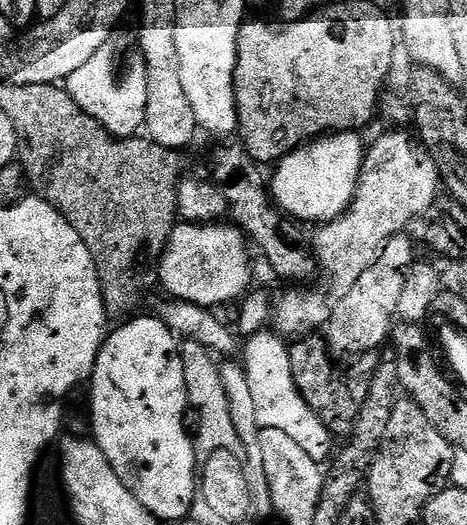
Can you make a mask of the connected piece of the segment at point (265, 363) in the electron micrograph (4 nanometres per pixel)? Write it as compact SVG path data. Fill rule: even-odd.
M264 329L245 342L241 365L248 377L249 389L254 398L259 427L279 429L292 437L297 445L319 464L324 464L334 452L333 436L323 422L308 407L293 381L289 363L290 348L275 332Z

